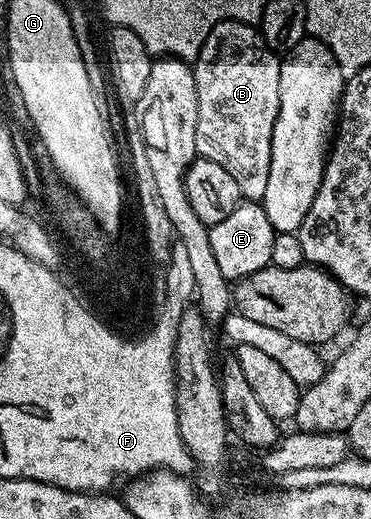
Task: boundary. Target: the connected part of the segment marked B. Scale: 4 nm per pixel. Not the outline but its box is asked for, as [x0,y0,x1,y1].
[192,21,279,203]

